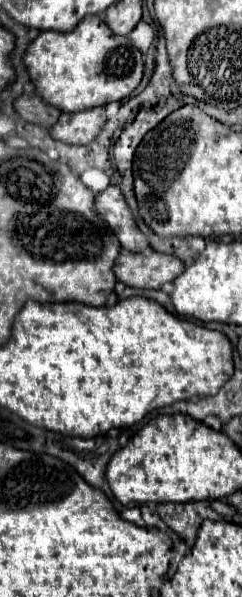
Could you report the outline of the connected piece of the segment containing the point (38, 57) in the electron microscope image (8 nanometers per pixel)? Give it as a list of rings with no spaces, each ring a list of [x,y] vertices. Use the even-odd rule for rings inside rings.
[[[82,18],[70,34],[42,32],[24,56],[36,92],[62,112],[80,112],[128,98],[144,76],[144,62],[128,36],[116,36],[100,18]]]

